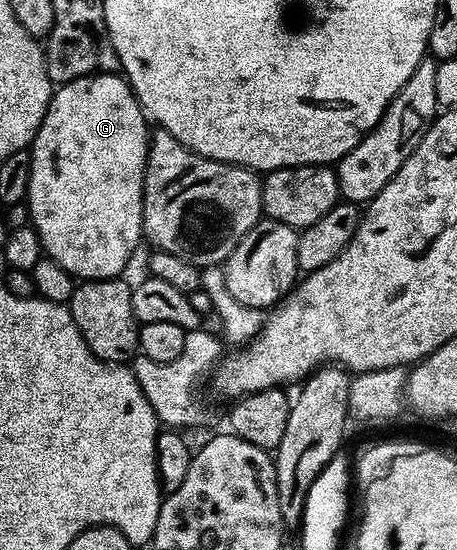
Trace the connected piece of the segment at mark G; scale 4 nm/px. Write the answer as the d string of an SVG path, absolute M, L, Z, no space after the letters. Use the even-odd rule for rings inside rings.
M103 77L55 90L52 105L48 105L48 113L44 113L44 121L40 121L28 150L32 181L25 202L30 209L30 228L36 232L42 254L56 257L75 277L119 274L133 255L135 258L140 247L138 239L143 238L142 167L146 129L143 112L127 84Z

